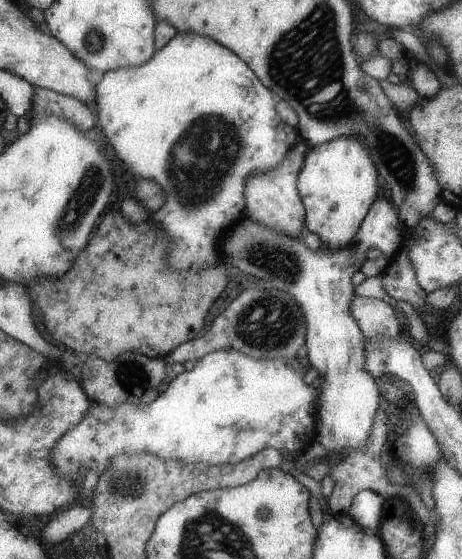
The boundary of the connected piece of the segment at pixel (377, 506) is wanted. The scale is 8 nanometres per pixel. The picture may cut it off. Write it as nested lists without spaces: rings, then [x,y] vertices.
[[[364,489],[353,496],[346,516],[358,528],[363,530],[369,528],[369,530],[375,531],[375,536],[379,538],[377,532],[382,526],[381,520],[383,519],[385,504],[385,500],[379,494]]]

